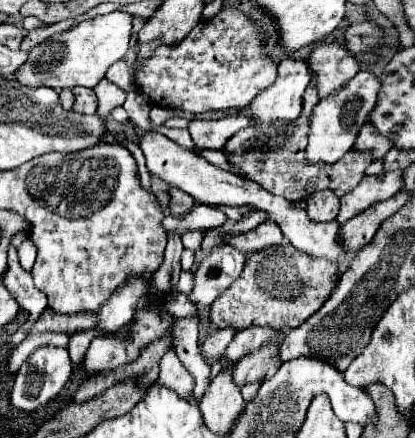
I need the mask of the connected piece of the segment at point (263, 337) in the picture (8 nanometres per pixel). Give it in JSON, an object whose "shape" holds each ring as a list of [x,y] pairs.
{"shape":[[[247,327],[245,331],[237,331],[233,341],[225,349],[223,357],[227,361],[237,361],[237,359],[245,357],[247,353],[251,353],[253,349],[261,347],[265,341],[271,341],[277,337],[279,337],[279,333],[269,327]]]}

